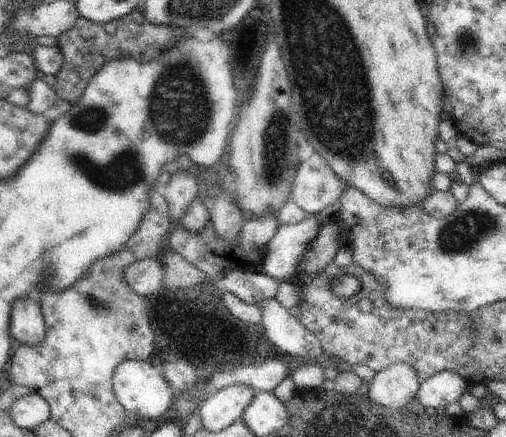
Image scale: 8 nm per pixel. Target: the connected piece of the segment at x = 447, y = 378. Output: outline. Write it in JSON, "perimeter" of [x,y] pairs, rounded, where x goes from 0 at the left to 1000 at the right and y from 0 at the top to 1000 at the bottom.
{"perimeter":[[[874,847],[834,870],[818,908],[826,922],[836,922],[848,938],[879,934],[881,927],[907,918],[929,886],[933,883],[925,881],[921,867],[913,867],[905,854]]]}

